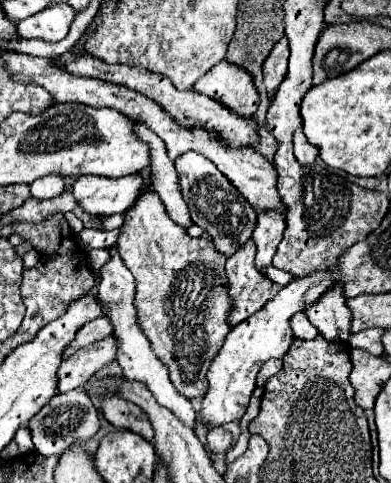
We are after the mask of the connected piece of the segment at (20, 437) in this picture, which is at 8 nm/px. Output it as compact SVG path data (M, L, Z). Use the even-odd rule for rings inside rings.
M21 426L21 428L17 430L15 442L17 442L17 446L19 446L19 454L21 454L21 456L33 452L33 442L31 442L31 438L29 438L29 430L27 430L27 428Z

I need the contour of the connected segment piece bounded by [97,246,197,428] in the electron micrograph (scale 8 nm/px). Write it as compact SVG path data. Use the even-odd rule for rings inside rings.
M111 246L109 248L109 262L99 270L101 272L101 282L99 282L99 300L103 302L105 310L107 310L107 316L111 318L113 326L115 326L115 336L117 340L121 342L119 346L119 354L117 354L117 362L121 364L123 368L123 376L127 380L139 380L143 384L147 384L147 388L153 392L155 400L169 408L185 426L189 428L195 428L197 426L197 414L191 406L191 402L181 396L175 386L171 384L169 380L169 372L167 372L167 366L157 360L157 356L151 352L151 346L149 346L149 340L145 338L145 334L141 332L139 328L139 322L137 322L137 312L135 312L135 306L133 306L133 294L135 294L135 278L133 274L123 266L121 262L121 256L117 254L117 248Z

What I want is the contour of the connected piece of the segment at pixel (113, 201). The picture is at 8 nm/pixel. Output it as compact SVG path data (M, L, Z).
M85 174L73 182L71 194L75 196L77 206L87 214L119 214L137 200L145 182L147 176L141 174L133 174L129 178Z

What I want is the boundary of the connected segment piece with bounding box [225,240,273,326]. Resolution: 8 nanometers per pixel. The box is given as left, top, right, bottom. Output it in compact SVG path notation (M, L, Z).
M245 242L235 254L227 258L225 270L229 278L229 294L233 296L233 312L229 314L229 324L235 326L245 318L253 316L265 306L271 296L271 286L267 278L255 268L255 242Z

